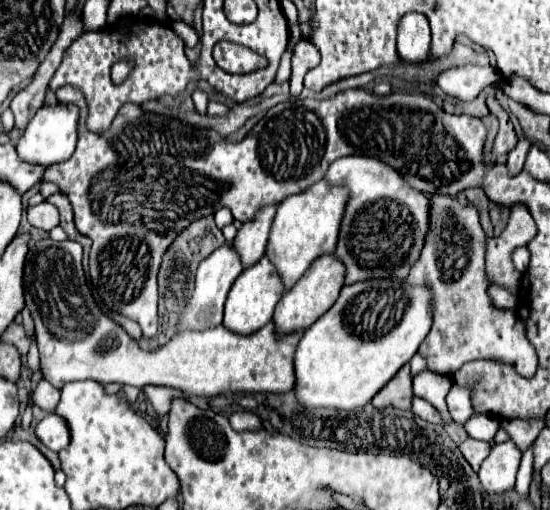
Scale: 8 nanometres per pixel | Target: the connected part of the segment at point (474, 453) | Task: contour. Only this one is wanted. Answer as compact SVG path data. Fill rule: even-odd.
M468 438L460 444L460 452L468 460L468 464L474 468L474 472L478 472L482 460L490 454L490 442L480 442L480 440Z

